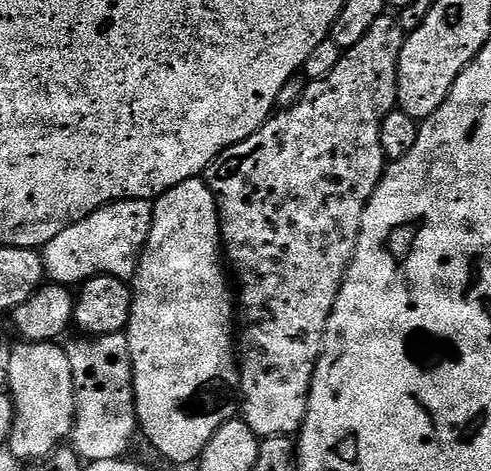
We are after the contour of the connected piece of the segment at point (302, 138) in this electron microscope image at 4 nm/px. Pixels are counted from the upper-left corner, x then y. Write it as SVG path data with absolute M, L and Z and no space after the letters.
M385 16L385 17L383 17L383 18L379 18L379 19L378 19L378 20L374 20L374 24L373 24L373 25L372 25L372 26L371 26L371 28L370 28L370 32L366 32L366 36L362 36L362 40L358 40L358 44L354 44L354 45L353 45L353 46L352 46L352 47L350 47L350 49L348 49L348 50L346 50L346 51L343 51L343 53L341 53L341 55L340 55L340 59L339 59L339 60L338 60L338 68L334 68L334 72L330 72L330 76L326 76L326 77L325 77L325 78L321 78L321 79L319 79L319 80L312 80L312 81L309 81L309 82L308 82L308 83L307 83L307 85L308 85L308 87L306 87L306 88L305 88L305 90L304 90L304 95L302 95L302 96L301 96L301 98L300 98L300 99L298 99L298 100L297 100L297 102L296 102L296 103L294 103L294 104L293 104L293 106L292 106L292 107L290 107L290 108L289 108L289 110L284 110L284 111L282 111L282 110L283 110L283 109L281 109L281 110L280 110L280 111L279 111L279 112L276 112L276 113L273 113L273 115L272 115L272 117L271 117L271 118L269 118L269 119L268 119L268 121L267 121L267 122L265 122L265 124L264 124L264 126L263 126L263 127L262 127L262 128L261 128L261 129L260 129L260 130L259 130L259 131L258 131L258 132L254 132L254 136L250 136L250 137L249 137L249 138L247 138L247 139L246 139L246 140L242 140L242 141L241 141L241 142L239 142L239 143L238 143L238 144L234 144L234 145L233 145L233 146L231 146L231 147L230 147L230 148L226 148L226 152L222 152L222 153L221 153L221 154L219 154L219 156L218 156L218 157L217 157L217 158L215 158L215 160L213 160L213 161L212 161L212 162L211 162L211 163L210 163L210 164L209 164L209 166L208 166L208 168L207 168L207 171L206 171L206 181L207 181L207 184L208 184L208 186L209 186L209 187L210 187L210 188L211 188L211 190L212 190L212 194L213 194L213 196L215 196L215 198L216 198L216 207L217 207L217 208L218 208L218 212L219 212L219 213L220 213L220 240L221 240L221 243L222 243L222 250L223 250L223 253L224 253L224 254L225 254L225 255L226 255L226 258L227 258L227 261L228 261L228 262L229 262L229 263L230 263L230 270L231 270L231 273L232 273L232 274L233 274L233 275L234 275L234 278L235 278L235 274L234 274L234 273L236 273L236 278L237 278L237 280L238 280L238 281L240 281L240 290L239 290L239 286L238 286L238 310L239 310L239 313L240 313L240 310L241 310L241 312L242 312L242 313L244 313L244 315L242 315L242 316L241 316L241 318L240 318L240 315L239 315L239 318L238 318L238 365L239 365L239 368L240 368L240 405L239 405L239 409L240 409L240 410L241 410L241 411L242 411L242 420L243 420L243 421L244 421L244 422L245 422L245 423L246 423L246 424L247 424L247 425L248 425L248 427L249 427L249 428L251 428L251 430L253 430L253 431L254 431L254 433L255 433L255 434L256 434L256 436L257 436L257 438L259 438L259 439L261 439L261 440L263 440L263 439L265 439L265 438L269 438L269 437L270 437L270 436L282 436L282 435L283 435L283 434L286 434L286 435L289 435L289 436L292 436L292 435L295 435L295 434L296 434L296 433L297 433L297 431L299 431L299 428L300 428L300 425L302 425L302 423L303 423L303 422L304 422L304 417L305 417L305 416L306 416L306 412L307 412L307 411L308 411L308 393L309 393L309 392L310 392L310 388L311 388L311 387L312 387L312 377L313 377L313 376L314 376L314 372L315 372L315 371L316 371L316 362L317 362L317 360L319 360L319 359L320 359L320 354L321 354L321 353L322 353L322 352L323 352L323 351L324 351L324 333L325 333L325 332L326 332L326 324L327 324L327 323L328 323L328 321L329 321L329 320L330 320L330 312L331 312L331 311L332 311L332 309L333 309L333 308L334 308L334 300L338 300L338 292L339 292L339 291L340 291L340 289L341 289L341 288L342 288L342 284L343 284L343 283L344 283L344 277L345 277L345 276L346 276L346 272L347 272L347 271L348 271L348 266L349 266L349 264L351 264L351 262L352 262L352 257L353 257L353 256L354 256L354 252L355 252L355 251L356 251L356 241L357 241L357 240L358 240L358 236L359 236L359 235L360 235L360 221L361 221L361 220L362 220L362 212L366 212L366 204L367 204L367 203L368 203L368 201L369 201L369 200L370 200L370 196L374 196L374 192L375 192L375 191L376 191L376 189L377 189L377 188L378 188L378 184L379 184L379 183L380 183L380 178L381 178L381 177L382 177L382 176L383 176L383 175L384 175L384 171L385 171L385 169L386 169L386 159L385 159L385 156L384 156L384 153L383 153L383 152L382 152L382 120L386 120L386 116L387 116L387 115L388 115L388 113L390 113L390 112L391 112L391 111L392 111L392 110L395 110L395 109L397 109L397 106L398 106L398 103L397 103L397 101L396 101L396 89L397 89L397 88L398 88L398 64L399 64L399 63L400 63L400 57L401 57L401 56L402 56L402 48L403 48L403 47L404 47L404 39L405 39L405 37L406 37L406 31L404 31L404 29L403 29L403 28L402 28L402 27L400 27L400 20L399 20L399 17L396 17L396 16L392 16L392 18L391 18L391 16Z

